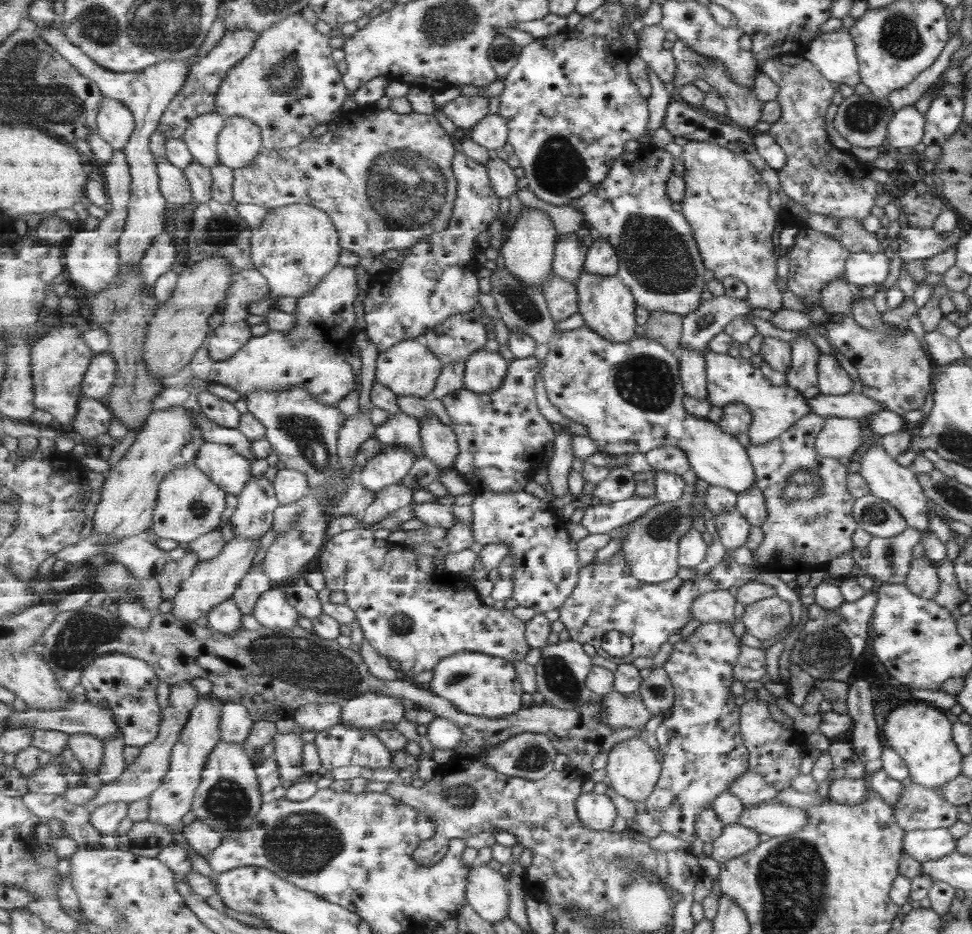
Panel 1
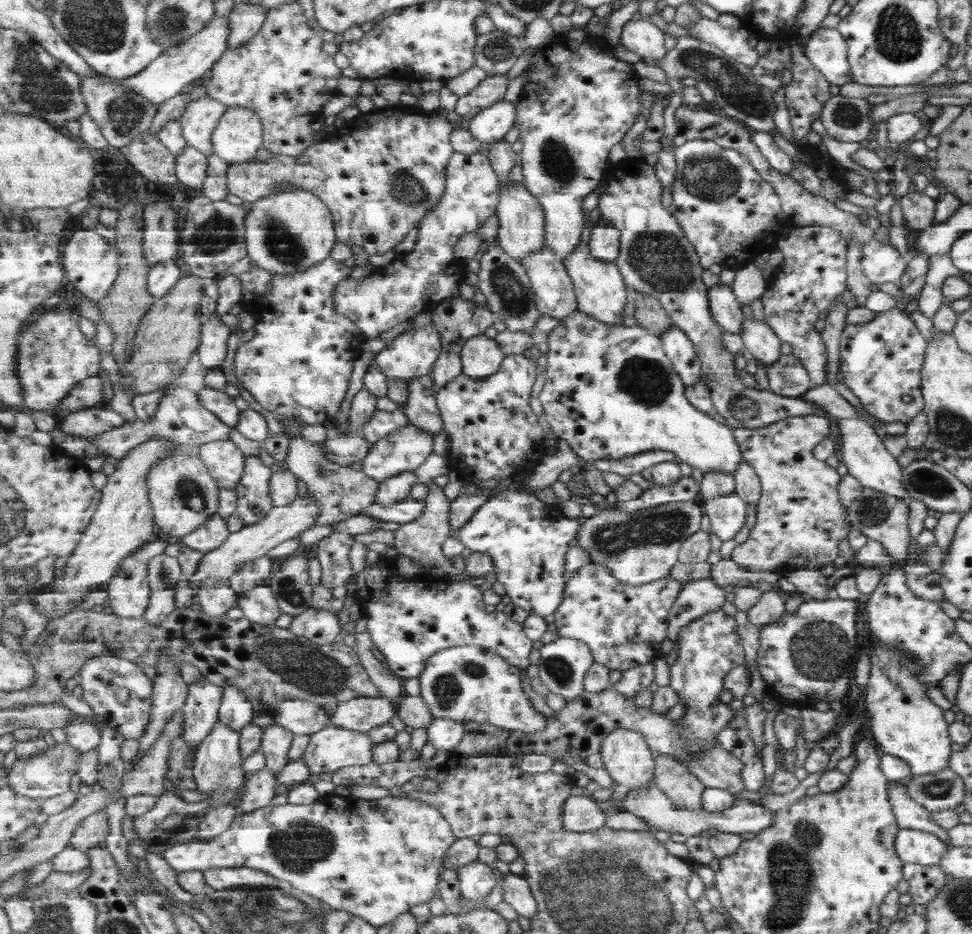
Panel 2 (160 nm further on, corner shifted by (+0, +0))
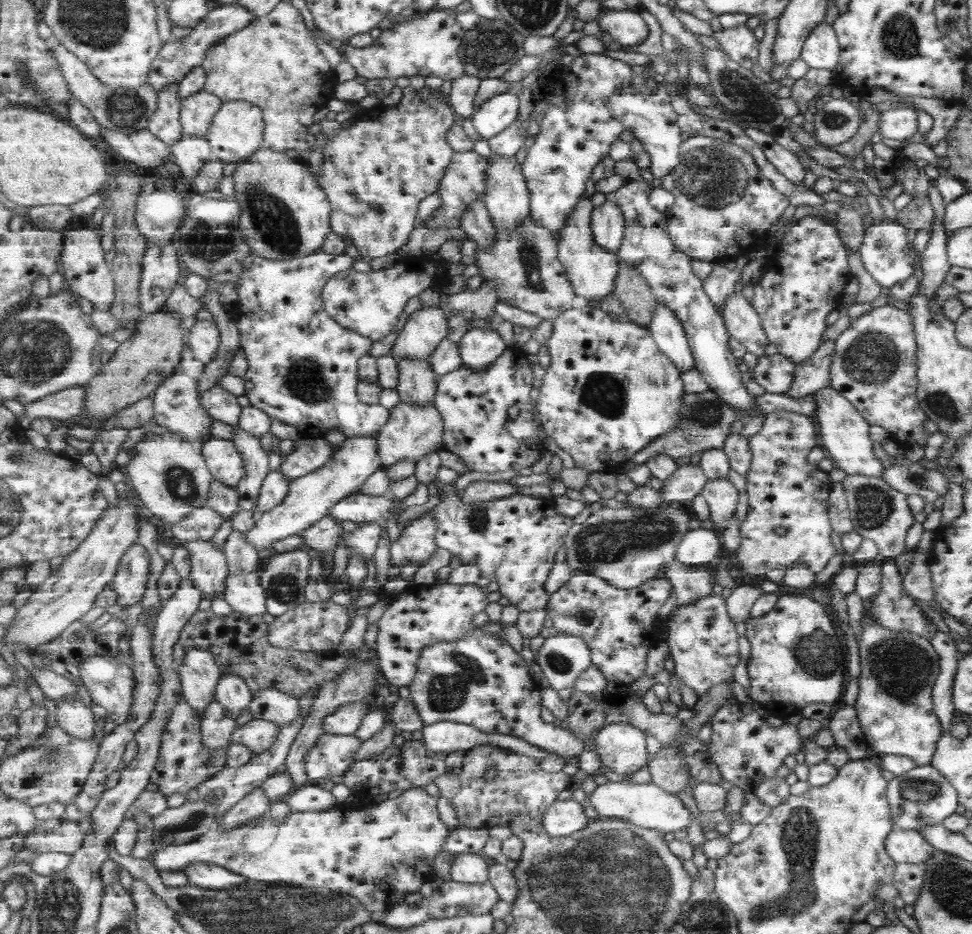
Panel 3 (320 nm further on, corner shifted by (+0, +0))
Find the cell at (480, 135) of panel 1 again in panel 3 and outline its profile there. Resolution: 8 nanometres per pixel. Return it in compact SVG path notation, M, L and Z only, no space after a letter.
M515 92L499 93L479 105L471 117L476 132L490 139L514 124L519 116L519 95Z

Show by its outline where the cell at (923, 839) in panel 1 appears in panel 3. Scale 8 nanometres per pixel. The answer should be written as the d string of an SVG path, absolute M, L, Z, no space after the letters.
M897 828L887 833L884 849L893 863L918 865L931 858L931 854L936 851L919 832Z

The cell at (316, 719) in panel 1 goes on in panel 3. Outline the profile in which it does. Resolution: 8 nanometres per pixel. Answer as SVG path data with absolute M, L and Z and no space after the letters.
M269 687L254 694L249 712L255 719L265 719L283 726L300 717L299 698Z

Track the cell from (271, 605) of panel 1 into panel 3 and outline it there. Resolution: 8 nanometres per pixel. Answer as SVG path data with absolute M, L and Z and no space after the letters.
M258 571L229 575L224 600L237 612L262 616L267 610L267 595L260 583Z

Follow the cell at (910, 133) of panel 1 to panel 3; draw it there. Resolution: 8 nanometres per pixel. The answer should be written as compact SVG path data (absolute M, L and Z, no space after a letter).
M909 107L883 110L880 112L877 126L879 134L885 138L909 139L917 132L916 111Z

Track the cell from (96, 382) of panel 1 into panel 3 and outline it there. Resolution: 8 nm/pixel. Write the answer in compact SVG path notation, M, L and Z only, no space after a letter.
M87 387L66 389L37 402L31 402L31 404L24 406L26 413L14 421L20 424L23 429L29 431L31 424L37 418L64 421L85 414Z

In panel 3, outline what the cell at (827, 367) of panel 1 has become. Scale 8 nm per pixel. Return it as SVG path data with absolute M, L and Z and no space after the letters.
M805 215L786 229L772 253L764 256L762 279L754 286L752 303L761 315L763 330L769 344L775 344L777 353L795 365L813 356L826 330L825 316L844 302L843 286L852 281L847 266L847 251L835 227L813 215Z

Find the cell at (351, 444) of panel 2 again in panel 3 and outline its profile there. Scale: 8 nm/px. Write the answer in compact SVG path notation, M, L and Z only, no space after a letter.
M324 437L300 438L296 449L286 456L279 470L291 480L304 477L328 464L339 448L341 446L333 448Z

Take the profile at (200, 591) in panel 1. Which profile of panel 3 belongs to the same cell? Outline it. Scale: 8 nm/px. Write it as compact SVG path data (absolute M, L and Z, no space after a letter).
M347 438L328 464L304 477L292 479L287 498L275 509L257 516L253 528L245 532L247 538L261 552L265 548L272 548L272 542L303 534L329 516L332 506L362 488L367 479L381 468L377 438Z

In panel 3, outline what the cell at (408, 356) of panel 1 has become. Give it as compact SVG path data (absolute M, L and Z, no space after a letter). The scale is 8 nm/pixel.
M441 305L417 309L407 318L390 354L399 363L401 359L423 359L429 362L436 346L449 332L450 322Z

